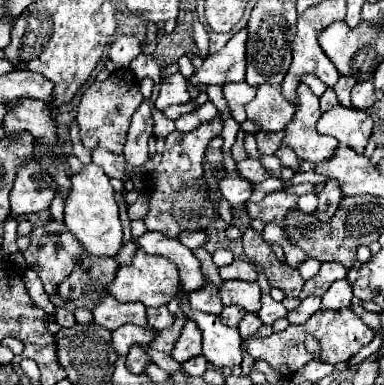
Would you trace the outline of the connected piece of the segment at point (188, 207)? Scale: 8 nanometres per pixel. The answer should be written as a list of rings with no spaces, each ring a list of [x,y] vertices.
[[[215,115],[213,121],[201,123],[197,129],[191,133],[181,133],[173,131],[165,139],[165,151],[161,157],[161,163],[153,177],[149,177],[151,183],[151,209],[149,215],[143,219],[149,231],[159,231],[167,237],[177,237],[179,231],[203,231],[215,215],[213,203],[209,201],[207,195],[207,185],[203,181],[203,153],[209,145],[209,141],[217,135],[221,135],[223,129],[223,119]]]

